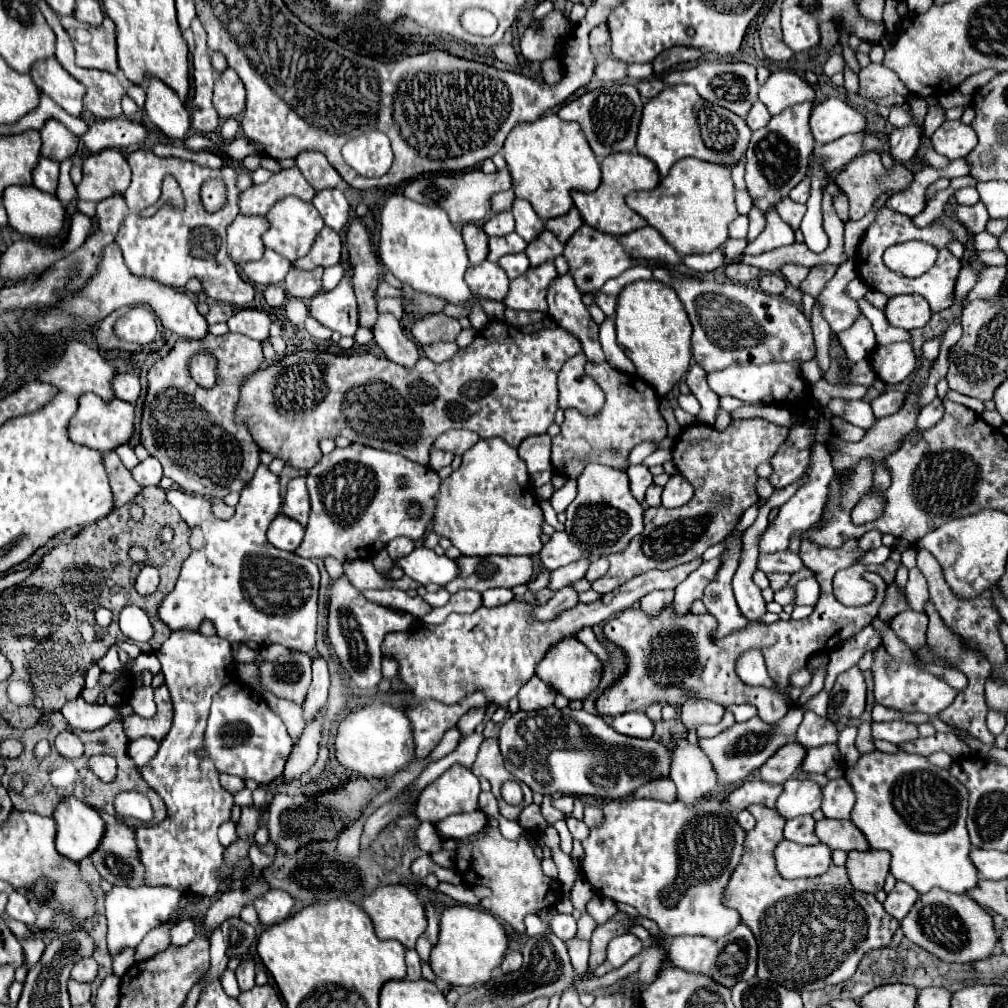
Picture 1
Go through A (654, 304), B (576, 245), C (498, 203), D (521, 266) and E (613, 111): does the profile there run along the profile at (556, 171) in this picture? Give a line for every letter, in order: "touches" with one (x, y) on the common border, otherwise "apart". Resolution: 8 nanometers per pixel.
A: apart
B: apart
C: touches (514, 192)
D: apart
E: touches (582, 134)

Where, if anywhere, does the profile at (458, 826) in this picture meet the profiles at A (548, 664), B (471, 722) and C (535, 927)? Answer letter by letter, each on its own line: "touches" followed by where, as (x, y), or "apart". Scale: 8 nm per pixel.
A: apart
B: apart
C: apart

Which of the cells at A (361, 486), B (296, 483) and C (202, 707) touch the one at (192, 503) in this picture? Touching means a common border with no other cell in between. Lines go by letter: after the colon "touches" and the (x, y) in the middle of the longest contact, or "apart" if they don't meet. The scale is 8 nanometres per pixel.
A: touches (303, 557)
B: touches (280, 504)
C: touches (186, 628)

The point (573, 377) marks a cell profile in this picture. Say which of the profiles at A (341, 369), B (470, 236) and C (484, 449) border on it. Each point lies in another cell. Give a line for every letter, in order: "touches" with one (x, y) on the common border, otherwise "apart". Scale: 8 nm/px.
A: touches (558, 375)
B: apart
C: apart

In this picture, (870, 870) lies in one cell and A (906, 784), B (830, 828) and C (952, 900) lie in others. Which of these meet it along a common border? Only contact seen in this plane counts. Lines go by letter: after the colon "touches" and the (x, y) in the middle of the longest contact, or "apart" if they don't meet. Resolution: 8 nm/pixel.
A: touches (887, 851)
B: touches (858, 850)
C: apart

